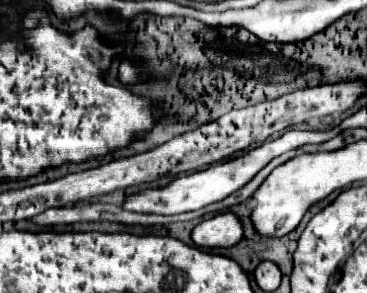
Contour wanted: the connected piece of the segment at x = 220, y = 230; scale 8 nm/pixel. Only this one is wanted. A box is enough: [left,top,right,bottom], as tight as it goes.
[191,213,243,249]

